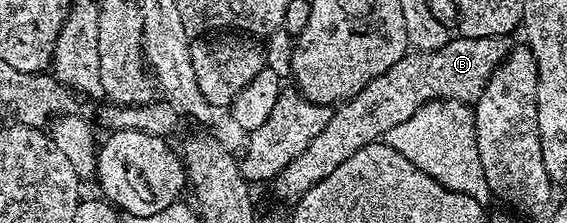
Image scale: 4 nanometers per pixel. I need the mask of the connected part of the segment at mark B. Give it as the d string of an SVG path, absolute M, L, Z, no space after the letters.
M458 35L449 38L447 44L433 52L411 50L405 53L390 67L390 71L382 71L382 75L366 83L360 93L335 106L330 123L326 123L318 139L314 139L314 143L310 143L298 159L280 172L281 195L289 203L299 201L300 196L314 183L322 183L334 167L342 167L354 151L362 151L362 147L387 138L390 130L412 118L426 102L449 100L473 104L511 48L509 38Z

